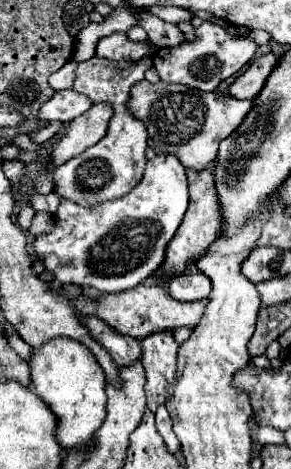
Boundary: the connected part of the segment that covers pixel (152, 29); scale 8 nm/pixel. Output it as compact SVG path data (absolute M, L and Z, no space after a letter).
M142 18L142 28L148 32L148 40L156 44L158 48L162 46L178 46L186 42L182 30L176 24L162 22L160 18Z

